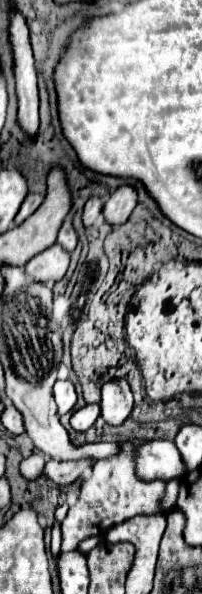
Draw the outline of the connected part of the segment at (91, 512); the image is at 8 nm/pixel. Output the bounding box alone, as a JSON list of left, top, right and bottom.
[63,438,165,550]

